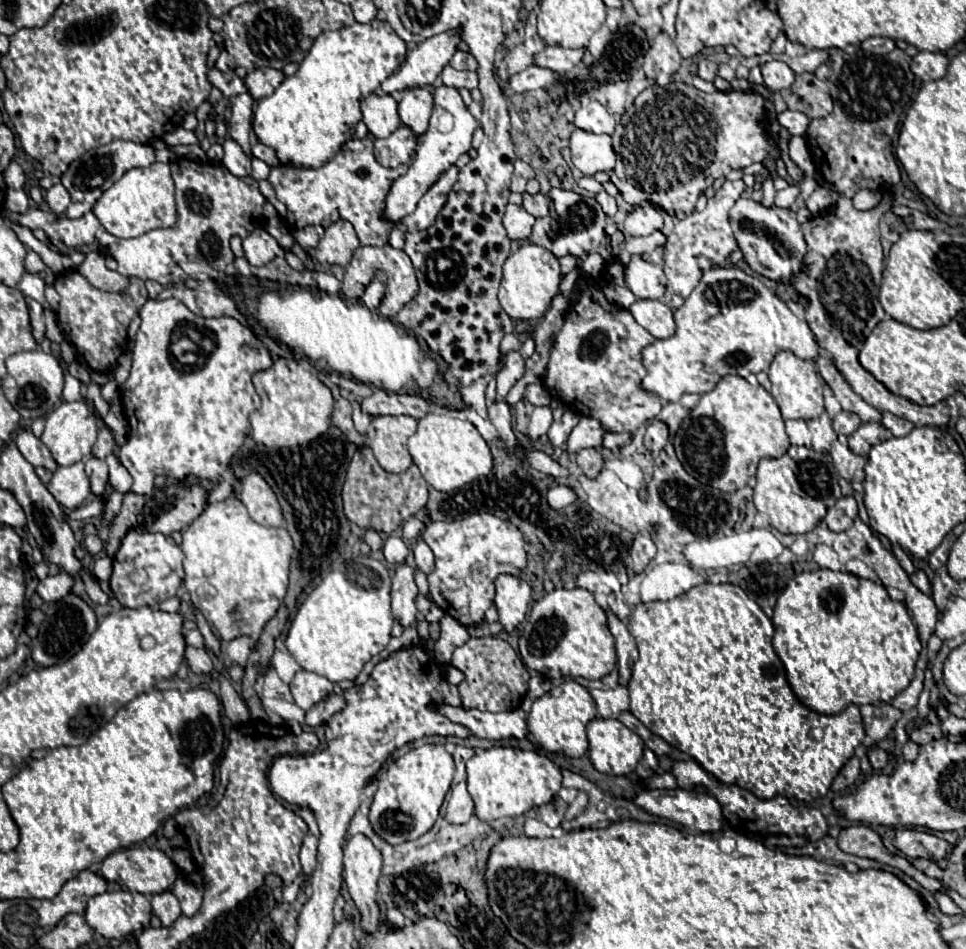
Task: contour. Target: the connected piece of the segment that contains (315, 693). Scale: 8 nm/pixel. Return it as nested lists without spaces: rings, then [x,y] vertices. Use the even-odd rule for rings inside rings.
[[[299,670],[291,680],[291,694],[295,698],[295,704],[303,710],[315,706],[315,702],[327,698],[333,690],[335,686],[325,676],[307,670]]]

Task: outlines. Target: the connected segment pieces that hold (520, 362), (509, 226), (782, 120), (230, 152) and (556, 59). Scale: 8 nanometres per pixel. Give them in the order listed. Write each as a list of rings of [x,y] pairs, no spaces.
[[[519,352],[505,354],[505,368],[497,372],[497,402],[505,400],[507,392],[523,376],[523,372],[525,372],[525,360],[521,358],[521,354]]]
[[[507,204],[505,216],[503,216],[503,226],[505,226],[505,230],[507,230],[511,240],[529,238],[533,224],[535,224],[535,218],[523,206]]]
[[[785,110],[781,114],[777,114],[777,120],[783,128],[787,128],[793,136],[799,134],[803,136],[807,126],[809,126],[809,118],[803,114],[803,112],[793,112],[793,110]]]
[[[229,138],[229,140],[223,144],[223,150],[225,150],[223,166],[225,166],[231,174],[235,174],[235,176],[239,176],[239,178],[251,174],[251,158],[241,150],[241,146],[239,146],[235,140]]]
[[[545,46],[539,54],[535,54],[533,64],[541,68],[549,68],[555,74],[565,74],[581,62],[581,56],[583,56],[583,50],[565,50],[559,46]]]

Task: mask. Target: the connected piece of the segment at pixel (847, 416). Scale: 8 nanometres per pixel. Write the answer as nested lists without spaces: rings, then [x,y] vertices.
[[[839,412],[837,416],[833,416],[833,428],[837,434],[845,434],[851,436],[857,428],[861,426],[861,418],[853,412]]]

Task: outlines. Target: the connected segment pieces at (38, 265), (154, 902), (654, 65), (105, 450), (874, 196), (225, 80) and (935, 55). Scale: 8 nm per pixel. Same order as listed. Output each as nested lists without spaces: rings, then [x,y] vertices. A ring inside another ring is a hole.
[[[29,250],[27,252],[27,258],[25,258],[25,264],[27,264],[27,270],[29,272],[37,272],[37,270],[45,270],[45,264],[43,264],[43,260],[33,252],[33,250]]]
[[[173,892],[153,894],[151,898],[151,926],[167,926],[173,924],[181,916],[179,900]]]
[[[661,32],[651,48],[647,50],[645,54],[645,62],[643,62],[643,72],[647,74],[647,78],[657,78],[659,72],[665,72],[665,74],[675,74],[681,66],[681,54],[675,46],[675,42],[665,34]]]
[[[101,426],[99,428],[99,436],[97,436],[97,442],[95,442],[95,448],[93,448],[93,456],[97,458],[107,458],[111,452],[113,452],[113,446],[115,446],[115,440],[113,440],[113,434],[107,426]]]
[[[859,190],[853,196],[853,204],[857,210],[871,210],[879,204],[879,200],[881,200],[881,194],[873,192],[873,190]]]
[[[217,68],[209,70],[209,82],[213,86],[217,86],[225,98],[233,98],[241,92],[247,92],[247,86],[243,84],[241,78],[237,78],[235,72],[221,72]]]
[[[921,50],[913,60],[911,60],[911,72],[921,78],[923,82],[929,80],[939,80],[945,76],[949,66],[949,60],[941,52],[927,52]]]

